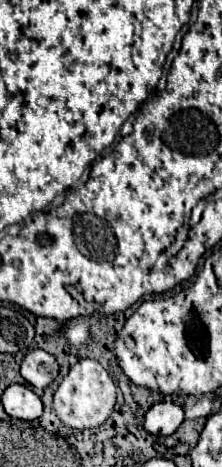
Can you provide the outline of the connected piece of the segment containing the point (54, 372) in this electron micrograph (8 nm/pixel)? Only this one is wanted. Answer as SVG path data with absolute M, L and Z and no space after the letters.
M34 349L24 357L22 367L20 367L20 375L30 385L34 385L38 389L44 389L44 387L52 385L54 379L58 377L58 361L48 351Z

